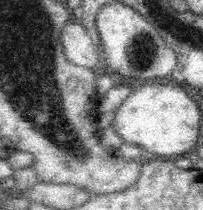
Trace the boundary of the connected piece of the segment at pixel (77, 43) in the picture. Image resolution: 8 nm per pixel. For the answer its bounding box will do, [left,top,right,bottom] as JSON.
[61,19,100,68]

